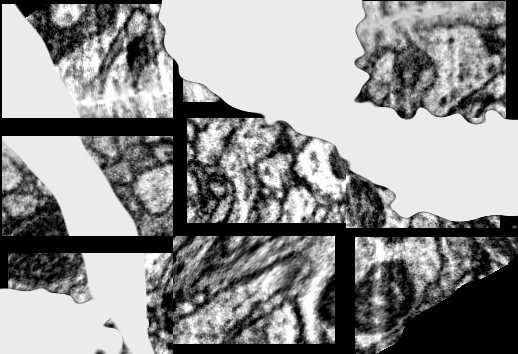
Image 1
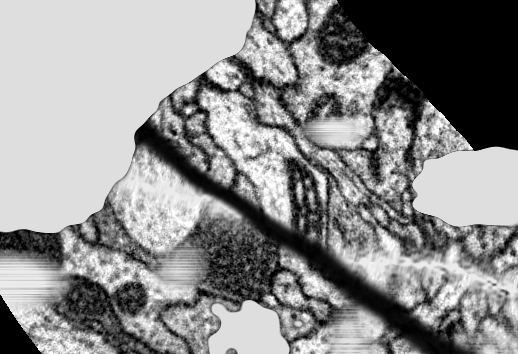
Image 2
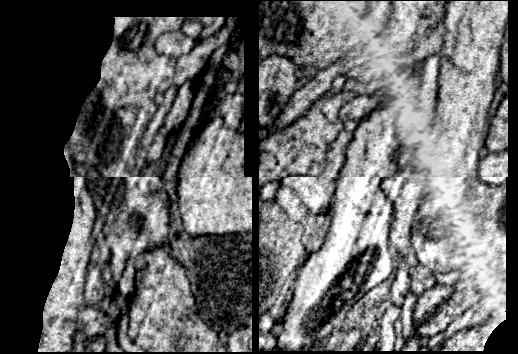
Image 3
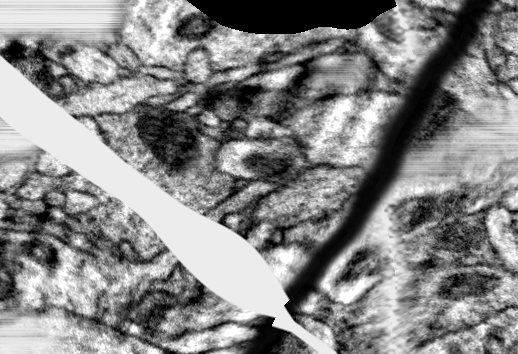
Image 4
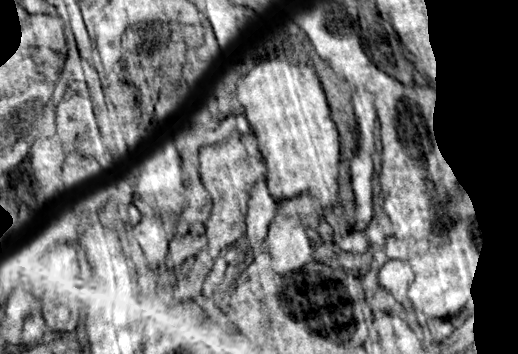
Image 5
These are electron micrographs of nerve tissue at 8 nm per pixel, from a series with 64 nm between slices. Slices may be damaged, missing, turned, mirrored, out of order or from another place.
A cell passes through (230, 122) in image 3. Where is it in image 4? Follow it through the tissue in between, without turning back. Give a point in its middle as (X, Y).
(262, 128)

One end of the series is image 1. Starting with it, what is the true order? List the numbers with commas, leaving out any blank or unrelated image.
1, 5, 2, 3, 4

